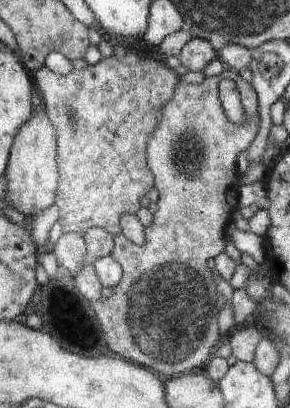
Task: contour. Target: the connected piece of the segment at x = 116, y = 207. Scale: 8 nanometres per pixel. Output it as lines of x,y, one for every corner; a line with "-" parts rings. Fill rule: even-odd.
131,51
126,52
122,59
113,54
95,65
87,65
84,70
73,69
65,77
54,74
44,66
30,73
44,111
55,130
59,170
55,204
59,206
58,222
62,231
83,235
92,227
102,227
111,235
119,235
120,215
135,215
141,207
140,198
155,184
147,163
147,142
160,122
161,111
173,99
179,76
165,63
140,58

